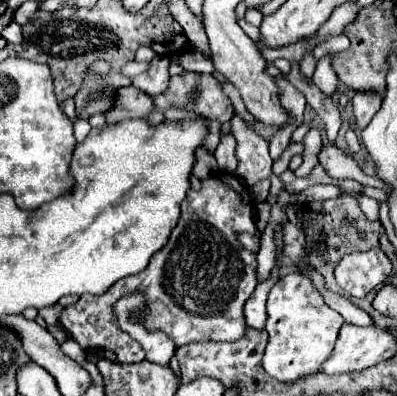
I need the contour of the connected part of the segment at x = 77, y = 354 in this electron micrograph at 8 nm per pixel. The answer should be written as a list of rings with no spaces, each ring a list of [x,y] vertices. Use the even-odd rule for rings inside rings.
[[[66,340],[66,342],[62,344],[62,352],[64,352],[66,356],[70,356],[72,360],[76,360],[76,362],[82,362],[82,360],[84,360],[84,352],[76,346],[74,340]]]

